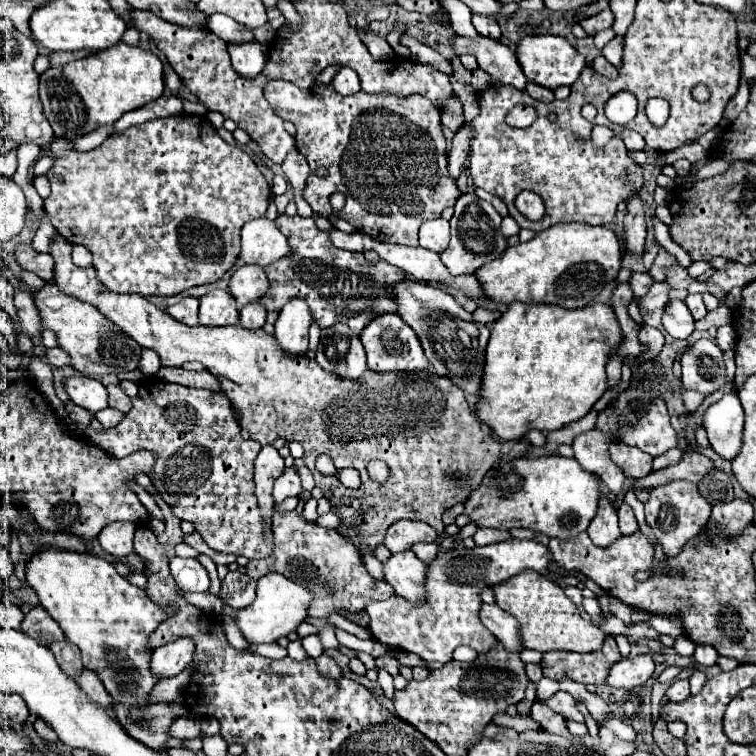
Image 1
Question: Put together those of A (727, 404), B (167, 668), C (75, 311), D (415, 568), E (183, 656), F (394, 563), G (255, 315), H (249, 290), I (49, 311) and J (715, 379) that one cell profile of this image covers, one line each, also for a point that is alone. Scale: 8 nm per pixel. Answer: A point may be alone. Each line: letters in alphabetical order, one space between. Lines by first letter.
A
B E
C I
D F
G
H
J

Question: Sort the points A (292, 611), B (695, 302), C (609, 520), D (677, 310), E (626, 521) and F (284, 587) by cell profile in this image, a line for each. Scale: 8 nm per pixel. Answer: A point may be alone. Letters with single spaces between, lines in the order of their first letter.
A F
B
C
D
E

